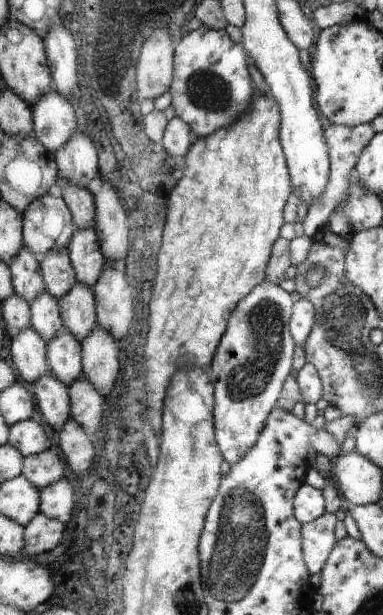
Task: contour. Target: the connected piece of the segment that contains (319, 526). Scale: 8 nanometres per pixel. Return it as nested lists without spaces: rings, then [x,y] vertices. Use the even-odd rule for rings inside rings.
[[[325,512],[319,518],[303,524],[301,533],[305,543],[305,563],[313,575],[324,569],[329,555],[336,547],[335,523],[337,523],[335,514]]]

